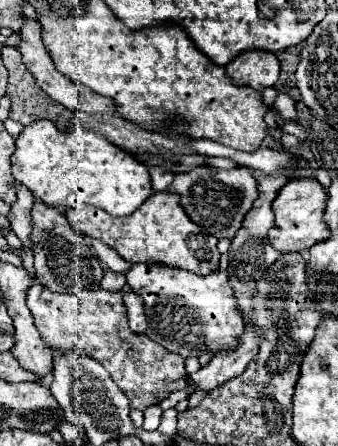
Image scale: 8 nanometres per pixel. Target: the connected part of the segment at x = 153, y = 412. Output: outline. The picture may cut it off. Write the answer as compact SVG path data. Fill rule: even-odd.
M154 404L154 406L148 406L146 410L144 410L144 430L156 430L158 426L160 426L160 416L162 416L162 410L160 410L160 406L158 404Z

